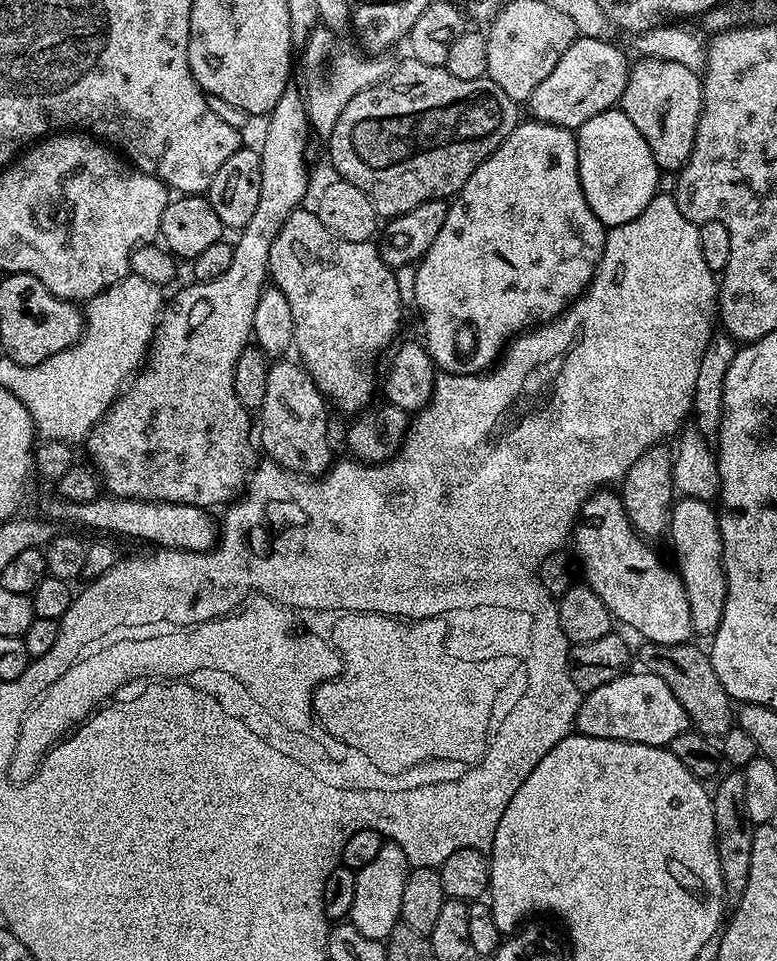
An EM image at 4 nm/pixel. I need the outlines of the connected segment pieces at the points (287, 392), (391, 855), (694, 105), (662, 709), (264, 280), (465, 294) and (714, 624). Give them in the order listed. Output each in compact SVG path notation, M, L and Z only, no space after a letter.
M288 358L273 363L268 370L266 378L266 398L258 409L258 444L269 461L281 464L290 472L298 472L301 476L309 478L323 477L324 473L332 467L332 444L328 441L328 408L326 397L312 376L299 363L291 364Z
M386 842L378 855L370 861L370 866L362 866L356 872L354 882L354 906L350 913L350 922L358 930L358 934L366 934L371 940L387 941L390 930L401 923L402 889L406 886L406 878L410 865L402 846Z
M640 58L637 61L637 64L635 61L628 69L628 81L618 105L619 111L624 112L626 118L634 122L634 126L638 126L638 134L646 138L646 146L650 146L650 154L654 154L654 162L661 173L679 173L690 158L698 130L700 111L704 101L701 77L686 66L680 65L679 62L662 62L658 58Z
M629 670L623 676L598 686L580 701L576 715L575 731L590 738L606 738L610 742L634 742L646 746L667 746L678 734L689 731L690 723L686 710L674 696L670 687L654 673L645 670Z
M290 86L278 98L278 102L273 106L270 115L267 117L268 125L264 128L264 145L259 145L258 151L262 162L262 194L258 194L258 207L254 209L254 215L250 222L246 222L244 228L239 229L237 240L234 240L232 253L234 258L230 261L230 270L222 274L222 278L214 278L210 282L201 284L199 282L189 283L189 288L184 288L172 301L167 301L166 307L160 313L160 322L156 325L156 332L152 336L152 347L148 349L146 357L146 367L137 372L134 379L116 397L115 402L109 406L107 412L86 438L88 452L92 455L91 463L94 465L100 483L105 489L108 488L116 495L116 498L131 498L133 500L167 500L170 504L193 504L199 508L215 509L215 504L228 506L233 503L247 489L249 479L257 467L257 449L254 447L254 420L250 417L249 409L238 402L238 394L234 394L234 366L238 362L238 354L249 347L253 339L252 323L254 322L254 310L258 307L258 298L262 298L262 290L269 283L268 263L270 262L270 246L274 246L274 238L282 230L286 218L305 203L304 195L308 192L308 136L310 137L310 125L308 123L308 111L304 105L304 98L301 89Z
M535 118L517 123L516 129L510 135L504 137L502 146L490 154L470 174L470 178L456 193L454 199L448 205L446 222L442 222L442 230L438 230L438 238L434 238L434 246L430 246L428 253L415 265L416 270L416 294L414 304L420 307L420 316L424 319L423 343L426 345L428 355L432 357L433 365L441 373L453 372L456 376L474 376L481 372L487 372L499 361L506 345L513 338L533 329L539 328L561 316L564 309L571 305L577 296L581 296L596 267L600 265L600 259L604 253L604 237L606 229L604 224L590 210L586 202L586 194L582 194L582 182L578 174L578 146L576 145L576 133L573 129L544 124Z
M677 499L672 505L670 537L676 551L674 567L680 573L686 598L690 602L693 633L711 637L722 622L722 610L728 597L728 583L724 573L724 543L720 533L717 509L707 500Z

